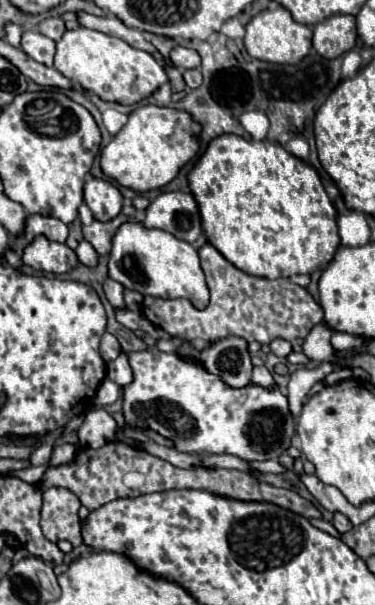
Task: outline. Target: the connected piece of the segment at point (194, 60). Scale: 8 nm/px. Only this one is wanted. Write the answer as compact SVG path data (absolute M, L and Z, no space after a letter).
M174 46L170 50L170 60L180 70L188 70L188 68L198 68L200 66L200 54L196 50L190 50L190 48L184 48L184 46Z

